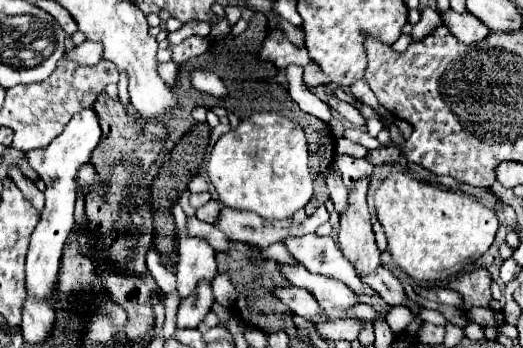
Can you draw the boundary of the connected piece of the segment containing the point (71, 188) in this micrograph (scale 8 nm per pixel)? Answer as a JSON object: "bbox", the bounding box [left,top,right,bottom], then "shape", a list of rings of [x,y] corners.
{"bbox":[26,108,102,300],"shape":[[[84,108],[78,114],[70,118],[64,132],[44,150],[30,150],[26,154],[30,166],[38,172],[38,176],[46,182],[46,208],[42,212],[42,218],[32,232],[30,246],[28,246],[28,258],[26,258],[26,290],[28,296],[36,300],[52,300],[56,294],[56,278],[58,278],[58,266],[62,256],[64,238],[68,236],[68,230],[74,230],[74,202],[76,202],[76,174],[78,168],[90,160],[92,150],[98,146],[102,138],[100,120],[94,108]]]}

